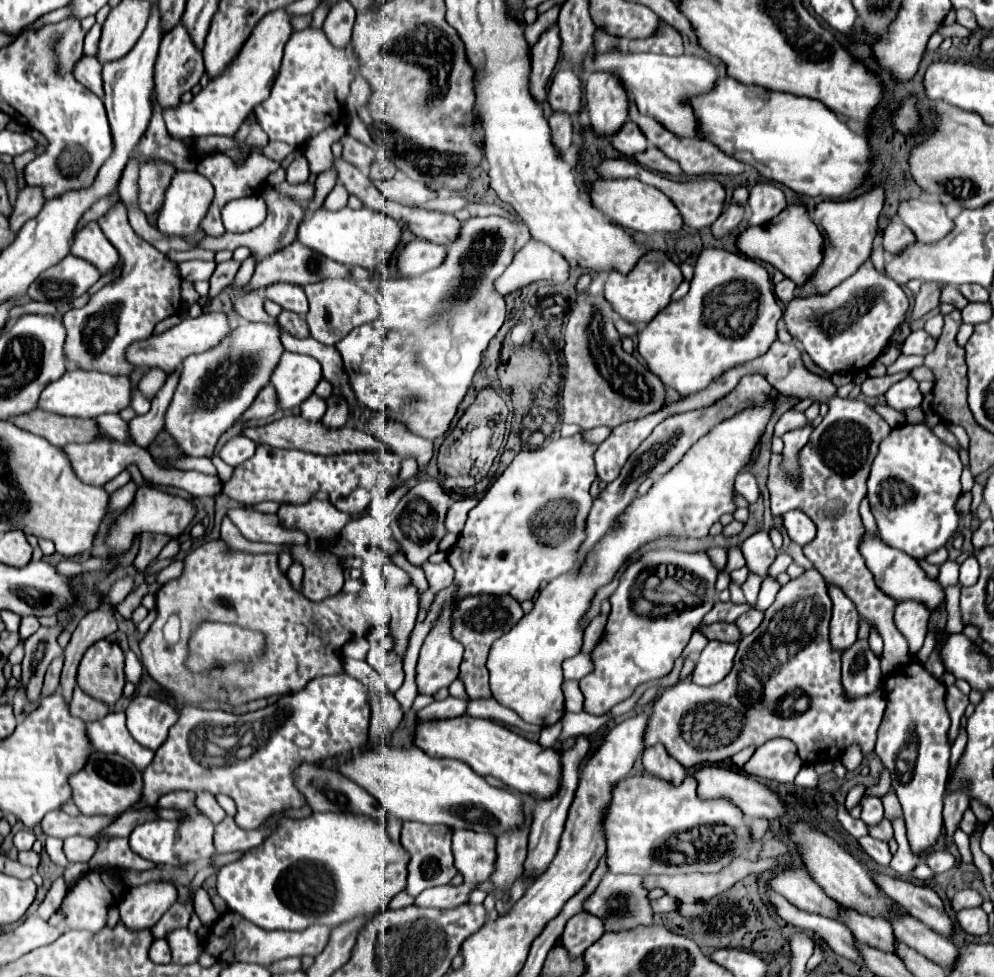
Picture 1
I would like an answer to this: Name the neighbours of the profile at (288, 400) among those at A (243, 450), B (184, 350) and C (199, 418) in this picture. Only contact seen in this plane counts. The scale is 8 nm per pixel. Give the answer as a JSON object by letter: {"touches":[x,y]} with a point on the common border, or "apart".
{"A":"apart","B":"apart","C":{"touches":[275,366]}}

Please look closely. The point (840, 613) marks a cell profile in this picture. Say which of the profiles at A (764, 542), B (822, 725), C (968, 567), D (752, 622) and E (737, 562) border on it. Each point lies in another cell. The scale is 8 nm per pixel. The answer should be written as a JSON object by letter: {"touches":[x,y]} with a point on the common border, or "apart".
{"A":"apart","B":{"touches":[830,619]},"C":"apart","D":"apart","E":"apart"}

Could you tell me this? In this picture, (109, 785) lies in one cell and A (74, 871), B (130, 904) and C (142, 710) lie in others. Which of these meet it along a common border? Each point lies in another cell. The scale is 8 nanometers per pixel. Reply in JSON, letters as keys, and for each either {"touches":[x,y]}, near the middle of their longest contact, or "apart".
{"A":"apart","B":"apart","C":"apart"}

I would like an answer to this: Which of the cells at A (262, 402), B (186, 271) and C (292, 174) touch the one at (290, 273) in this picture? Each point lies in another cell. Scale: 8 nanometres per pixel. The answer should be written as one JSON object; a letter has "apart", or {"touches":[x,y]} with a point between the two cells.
{"A":"apart","B":"apart","C":"apart"}

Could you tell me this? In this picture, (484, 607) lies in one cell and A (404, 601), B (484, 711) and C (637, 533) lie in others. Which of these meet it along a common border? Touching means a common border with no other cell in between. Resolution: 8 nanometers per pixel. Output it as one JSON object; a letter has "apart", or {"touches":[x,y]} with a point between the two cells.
{"A":"apart","B":{"touches":[480,697]},"C":{"touches":[488,654]}}

